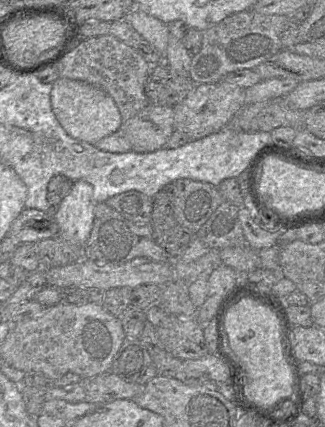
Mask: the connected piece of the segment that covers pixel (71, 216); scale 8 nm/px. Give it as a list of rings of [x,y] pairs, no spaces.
[[[74,182],[53,216],[58,225],[58,236],[82,248],[90,236],[96,204],[90,184]]]

